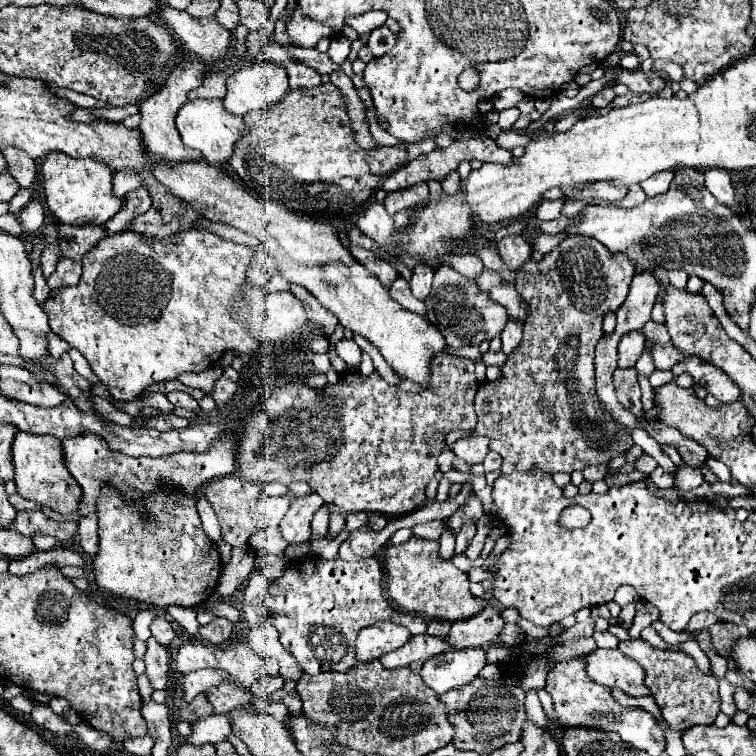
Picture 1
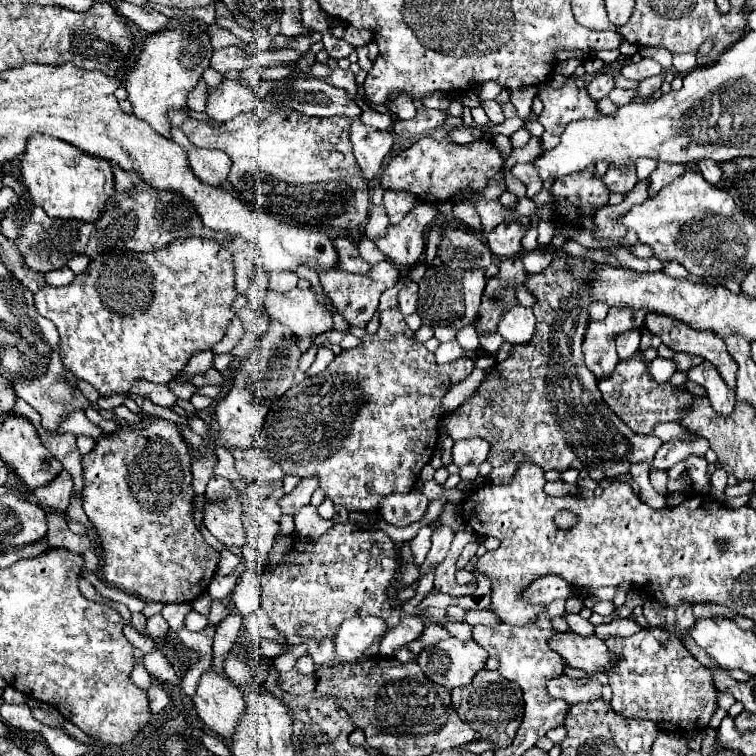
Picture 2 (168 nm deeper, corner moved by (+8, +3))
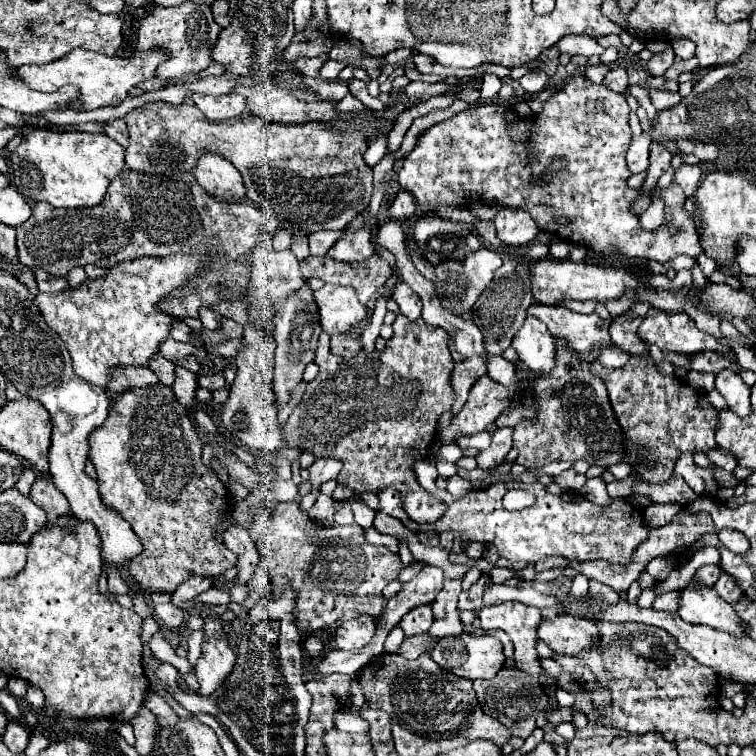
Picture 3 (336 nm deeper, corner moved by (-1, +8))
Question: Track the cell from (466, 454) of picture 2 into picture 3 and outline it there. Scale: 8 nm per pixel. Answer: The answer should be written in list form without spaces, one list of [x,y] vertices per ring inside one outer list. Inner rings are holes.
[[[500,427],[500,429],[496,429],[496,433],[492,435],[490,447],[484,449],[484,451],[480,451],[480,453],[476,455],[478,467],[490,469],[490,467],[502,463],[504,457],[506,457],[506,453],[510,451],[510,447],[512,447],[512,429],[510,429],[510,427]]]

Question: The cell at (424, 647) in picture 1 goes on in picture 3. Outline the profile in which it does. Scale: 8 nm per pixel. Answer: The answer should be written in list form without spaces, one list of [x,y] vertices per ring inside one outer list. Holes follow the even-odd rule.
[[[430,605],[414,607],[410,613],[406,613],[402,617],[402,621],[398,625],[406,633],[406,637],[418,635],[418,633],[428,633],[428,629],[432,625],[432,609],[430,609]]]

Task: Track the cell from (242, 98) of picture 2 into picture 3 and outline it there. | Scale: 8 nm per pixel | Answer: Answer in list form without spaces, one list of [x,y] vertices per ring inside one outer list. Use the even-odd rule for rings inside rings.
[[[194,93],[192,95],[194,105],[210,119],[210,121],[224,121],[238,117],[246,109],[246,97],[238,93],[228,95],[204,95]]]

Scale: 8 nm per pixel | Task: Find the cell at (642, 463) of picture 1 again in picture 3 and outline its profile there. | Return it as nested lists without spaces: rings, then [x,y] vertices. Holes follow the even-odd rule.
[[[716,447],[714,451],[708,451],[706,455],[708,455],[708,459],[710,459],[714,465],[726,469],[728,473],[732,473],[732,471],[736,469],[736,465],[738,465],[738,463],[734,461],[734,455],[732,455],[730,451],[722,449],[722,447]]]

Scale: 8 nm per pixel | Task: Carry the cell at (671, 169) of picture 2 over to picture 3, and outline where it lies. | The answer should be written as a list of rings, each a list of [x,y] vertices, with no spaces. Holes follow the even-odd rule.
[[[682,163],[674,171],[674,183],[682,187],[682,191],[686,193],[686,197],[690,197],[690,193],[694,193],[694,189],[698,187],[698,181],[700,179],[702,179],[702,169],[698,165]]]

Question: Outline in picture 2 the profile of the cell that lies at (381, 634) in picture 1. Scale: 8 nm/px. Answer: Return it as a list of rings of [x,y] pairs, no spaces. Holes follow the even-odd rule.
[[[375,616],[349,618],[345,620],[335,636],[335,652],[341,662],[355,662],[361,652],[373,644],[385,630],[385,622]]]

